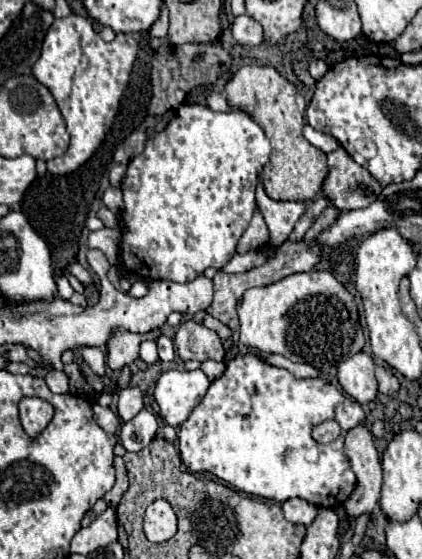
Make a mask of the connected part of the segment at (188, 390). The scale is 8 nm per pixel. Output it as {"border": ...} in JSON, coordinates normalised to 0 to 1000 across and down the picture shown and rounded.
{"border":[[[476,662],[457,665],[386,665],[367,687],[367,719],[377,726],[377,741],[386,751],[419,766],[429,762],[457,737],[457,730],[481,716],[495,694],[495,680]]]}

